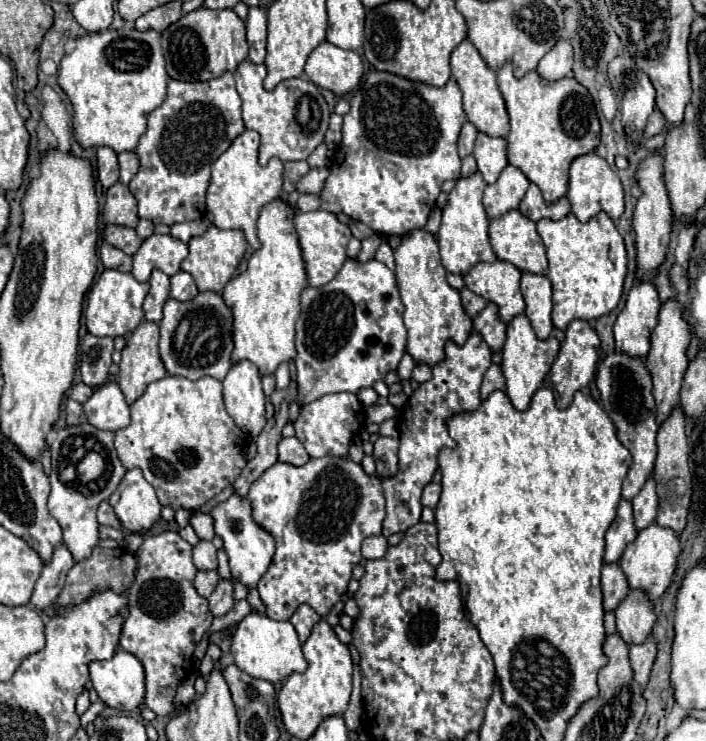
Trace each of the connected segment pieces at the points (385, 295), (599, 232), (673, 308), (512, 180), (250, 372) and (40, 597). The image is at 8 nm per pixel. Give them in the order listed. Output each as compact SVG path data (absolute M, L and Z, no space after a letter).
M347 260L343 264L343 268L337 272L337 276L327 282L325 286L319 286L319 288L305 288L303 290L303 296L301 296L301 316L297 320L297 336L295 336L295 348L297 348L297 358L295 358L295 364L297 364L297 384L301 384L301 392L299 392L299 398L297 402L301 406L305 406L307 402L311 400L317 400L325 394L331 394L331 392L353 392L357 394L361 388L369 388L373 386L373 382L377 380L383 380L387 372L395 370L403 352L405 352L405 344L407 344L407 328L403 324L403 302L401 302L401 296L399 296L399 290L397 290L397 282L395 282L395 274L385 266L381 264L379 260L369 260L365 264L361 264L359 260Z
M599 212L587 222L579 222L573 214L567 214L561 220L541 218L537 222L537 232L545 242L549 258L547 278L552 284L552 323L555 328L565 330L575 318L595 320L617 308L627 274L627 252L623 236L605 212Z
M669 300L659 310L659 324L651 334L651 350L647 356L647 370L653 380L653 396L657 404L657 424L663 424L675 406L679 406L679 390L687 370L687 346L689 346L689 324L683 320L683 308L677 300Z
M507 164L503 168L503 172L499 174L497 182L489 184L483 194L483 206L487 210L487 216L497 218L497 216L517 208L529 188L529 184L531 182L519 168Z
M249 360L235 362L229 370L229 374L223 380L223 396L225 396L225 408L229 416L235 420L235 424L245 432L249 440L255 440L265 426L265 394L261 390L261 374L257 366Z
M59 542L53 550L53 556L49 560L49 564L43 568L41 578L35 584L35 592L31 598L31 604L37 610L47 608L49 604L53 604L53 600L57 598L57 594L61 592L63 584L65 584L65 576L71 570L71 566L75 564L73 554L69 552L69 548L65 546L65 542Z

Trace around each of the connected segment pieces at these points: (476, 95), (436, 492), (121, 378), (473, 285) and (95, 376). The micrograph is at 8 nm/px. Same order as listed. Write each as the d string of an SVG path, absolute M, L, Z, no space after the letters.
M463 40L451 54L451 74L457 80L461 92L463 92L463 108L469 118L477 126L479 132L485 132L489 136L507 136L509 132L509 114L505 108L505 100L501 96L501 90L497 86L497 72L487 66L487 62L481 58L479 50L471 44L471 40Z
M427 484L425 490L423 490L423 498L421 498L421 504L423 506L429 506L429 508L435 508L437 502L439 502L439 496L441 496L441 484Z
M143 320L127 340L121 352L123 360L117 374L117 382L125 394L127 404L133 404L151 382L167 376L157 344L159 326L147 320Z
M507 260L479 262L467 274L463 274L465 286L499 306L501 320L509 322L513 316L525 310L525 302L519 290L521 272Z
M87 334L81 344L81 378L87 386L97 388L109 376L113 354L113 338L97 338Z

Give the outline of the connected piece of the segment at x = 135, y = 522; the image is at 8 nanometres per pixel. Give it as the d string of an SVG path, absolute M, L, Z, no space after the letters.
M139 468L127 470L121 484L111 494L109 504L127 532L149 530L151 524L161 516L161 504L155 496L155 490L143 478Z

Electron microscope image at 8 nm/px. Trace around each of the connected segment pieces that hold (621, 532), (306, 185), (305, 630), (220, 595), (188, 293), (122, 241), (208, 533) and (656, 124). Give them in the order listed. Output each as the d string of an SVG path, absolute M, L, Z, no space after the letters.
M621 500L619 508L617 508L617 516L611 522L609 530L607 530L607 548L605 548L605 564L613 564L619 562L625 546L629 544L629 514L633 514L631 510L631 502Z
M323 166L323 168L313 168L307 176L303 176L299 182L297 182L297 190L299 192L309 192L309 194L321 194L323 190L323 184L325 184L325 176L329 174L329 170Z
M301 604L301 606L295 610L295 614L291 616L291 624L295 626L295 630L297 630L301 642L305 642L305 640L309 638L309 632L311 632L311 628L313 628L313 624L315 624L317 620L321 620L321 616L319 616L309 604Z
M219 580L215 592L207 600L209 600L209 610L213 616L225 616L235 604L233 584L229 580Z
M179 270L171 278L171 296L175 300L191 300L193 296L197 296L197 286L195 286L195 282L193 282L189 272Z
M111 224L105 228L105 240L117 248L121 248L125 254L135 254L137 248L141 246L141 238L137 236L135 228L127 228L127 226L117 226Z
M193 514L191 526L195 528L195 532L197 532L197 536L201 540L211 540L215 536L215 532L213 532L213 520L211 520L209 514Z
M655 108L653 114L649 116L649 122L647 122L647 128L645 128L645 138L651 138L651 136L655 136L659 132L665 132L665 128L667 128L665 116L663 116L663 112L659 108Z

